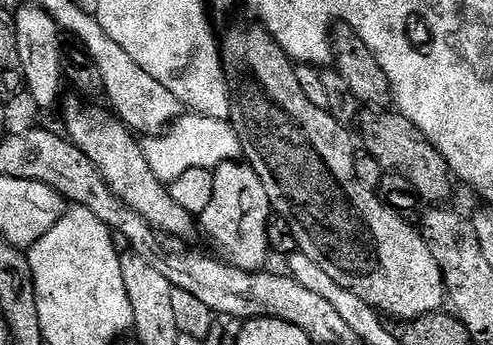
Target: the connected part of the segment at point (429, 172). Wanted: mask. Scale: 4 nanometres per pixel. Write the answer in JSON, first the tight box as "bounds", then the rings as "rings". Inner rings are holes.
{"bounds":[360,109,452,205],"rings":[[[370,109],[361,116],[362,139],[360,135],[361,146],[380,165],[391,175],[399,175],[408,181],[412,181],[415,191],[418,192],[418,198],[426,205],[442,205],[447,202],[446,198],[450,195],[450,179],[452,172],[448,161],[432,145],[412,121],[405,119],[397,110],[394,109]]]}

